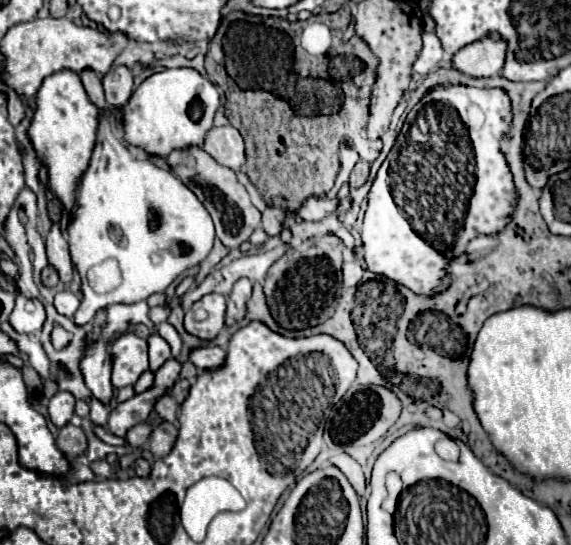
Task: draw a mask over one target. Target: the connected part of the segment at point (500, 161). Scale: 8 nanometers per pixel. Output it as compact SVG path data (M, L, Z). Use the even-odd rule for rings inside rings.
M435 87L413 105L397 143L379 167L369 189L361 227L361 253L369 271L417 295L435 295L441 291L439 259L451 261L463 255L467 243L477 235L493 235L505 229L519 201L509 163L501 153L501 139L511 131L511 123L511 99L499 87Z

